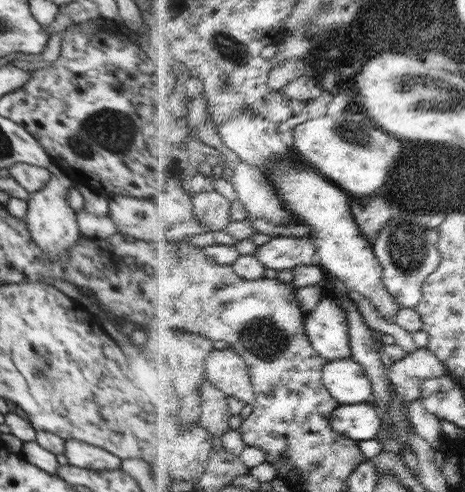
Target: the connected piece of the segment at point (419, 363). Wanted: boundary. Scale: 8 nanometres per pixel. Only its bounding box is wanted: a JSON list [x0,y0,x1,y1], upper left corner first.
[391,348,446,403]

